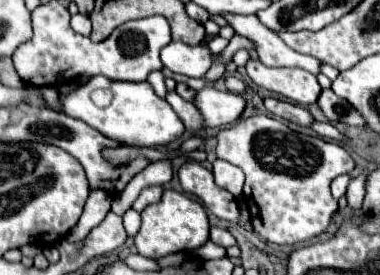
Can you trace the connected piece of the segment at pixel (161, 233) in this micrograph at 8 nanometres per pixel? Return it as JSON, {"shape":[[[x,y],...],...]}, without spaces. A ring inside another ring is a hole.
{"shape":[[[166,189],[160,203],[148,205],[142,211],[142,227],[140,233],[134,237],[134,243],[142,257],[160,259],[172,253],[194,251],[202,247],[208,241],[208,231],[210,231],[210,223],[204,207],[198,201],[186,197],[184,193]]]}

